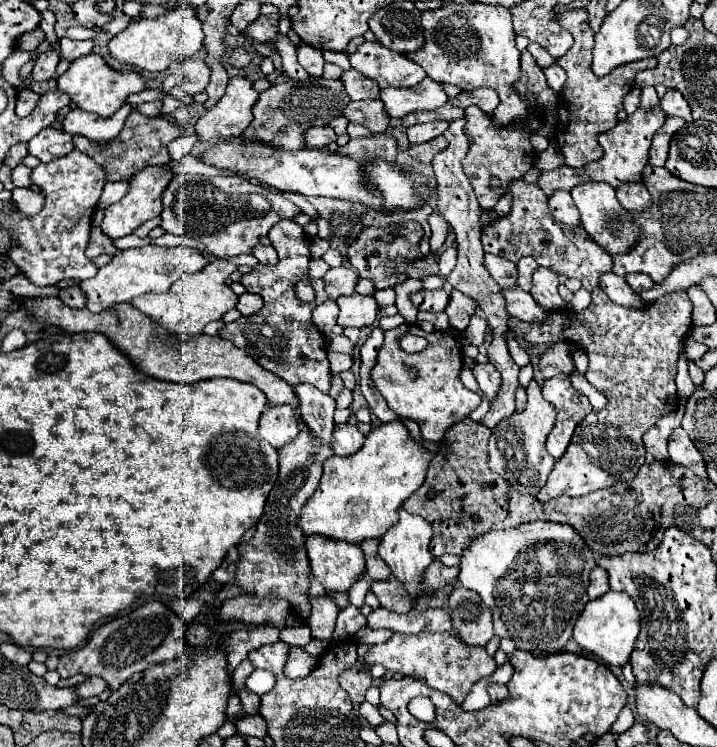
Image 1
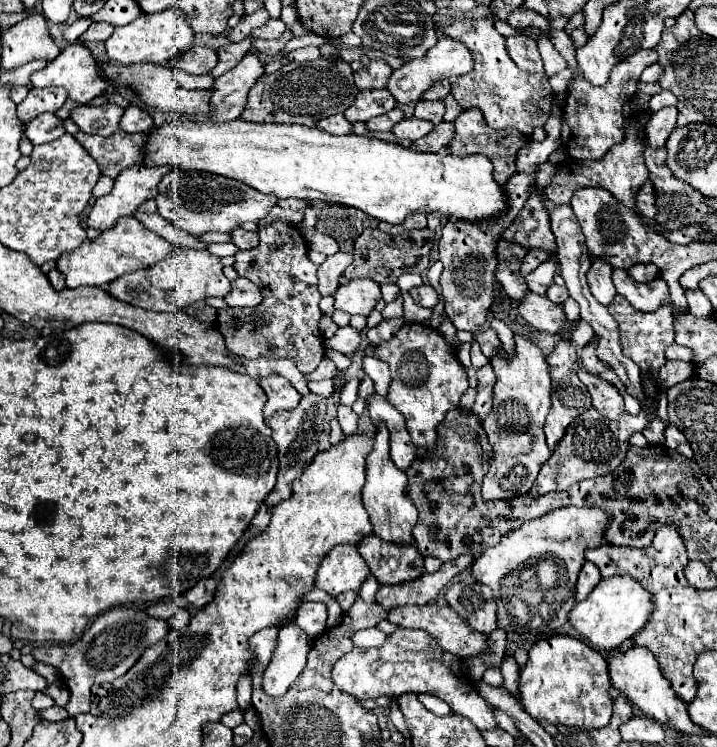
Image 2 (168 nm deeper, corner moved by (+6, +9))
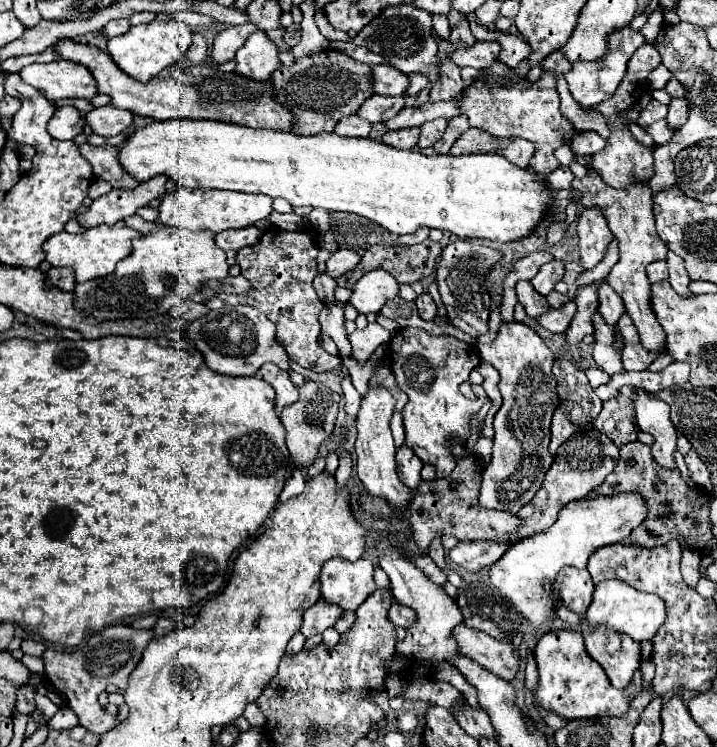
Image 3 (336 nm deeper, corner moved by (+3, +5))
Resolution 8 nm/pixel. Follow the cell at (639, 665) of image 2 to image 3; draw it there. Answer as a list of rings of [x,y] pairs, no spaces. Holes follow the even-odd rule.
[[[582,617],[582,631],[586,639],[586,651],[594,661],[602,665],[610,683],[616,689],[626,689],[634,673],[640,669],[640,645],[630,637],[606,627],[588,631]]]

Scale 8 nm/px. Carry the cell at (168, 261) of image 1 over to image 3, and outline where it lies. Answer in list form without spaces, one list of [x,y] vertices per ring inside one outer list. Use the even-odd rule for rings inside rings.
[[[118,221],[114,225],[98,225],[88,229],[82,235],[70,235],[66,231],[52,235],[44,243],[46,251],[46,261],[52,263],[54,267],[70,267],[76,273],[76,283],[92,281],[92,279],[102,279],[114,273],[116,265],[126,259],[132,253],[132,241],[136,237],[142,237],[140,231],[128,227],[124,221]]]

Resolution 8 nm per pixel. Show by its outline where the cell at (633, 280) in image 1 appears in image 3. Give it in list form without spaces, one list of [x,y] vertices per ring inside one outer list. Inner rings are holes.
[[[654,261],[646,267],[646,273],[648,273],[648,279],[652,283],[658,283],[658,281],[664,281],[666,279],[666,273],[668,273],[668,267],[666,267],[666,261]]]

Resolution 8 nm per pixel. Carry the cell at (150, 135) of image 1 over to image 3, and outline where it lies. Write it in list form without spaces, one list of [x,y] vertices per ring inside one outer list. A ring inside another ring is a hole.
[[[84,143],[84,145],[80,145],[80,153],[84,159],[90,161],[94,175],[98,179],[108,181],[112,187],[130,189],[130,187],[138,185],[138,179],[130,177],[130,173],[126,173],[126,169],[122,169],[120,157],[118,157],[118,153],[120,153],[118,147],[112,147],[112,145],[94,147],[90,143]]]

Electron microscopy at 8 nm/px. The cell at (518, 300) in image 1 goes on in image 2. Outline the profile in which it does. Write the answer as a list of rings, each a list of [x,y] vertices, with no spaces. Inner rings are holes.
[[[531,291],[519,303],[519,313],[531,327],[549,331],[549,333],[559,333],[559,329],[567,323],[567,317],[561,305]]]

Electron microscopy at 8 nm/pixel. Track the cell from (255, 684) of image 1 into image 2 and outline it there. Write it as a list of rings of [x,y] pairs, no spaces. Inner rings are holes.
[[[243,677],[239,681],[239,687],[237,687],[237,703],[241,709],[249,709],[251,707],[251,677]]]

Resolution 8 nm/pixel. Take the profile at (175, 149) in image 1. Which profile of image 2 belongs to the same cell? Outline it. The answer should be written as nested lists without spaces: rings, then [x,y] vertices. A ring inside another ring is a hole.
[[[143,163],[131,167],[131,169],[125,169],[117,179],[115,179],[115,187],[109,195],[105,197],[99,197],[87,217],[87,225],[97,229],[97,231],[105,231],[109,229],[119,217],[125,217],[125,215],[135,215],[137,207],[147,201],[147,199],[155,199],[155,193],[157,193],[157,185],[161,181],[163,175],[167,175],[171,171],[171,167],[167,165],[161,165],[161,167],[147,167]]]

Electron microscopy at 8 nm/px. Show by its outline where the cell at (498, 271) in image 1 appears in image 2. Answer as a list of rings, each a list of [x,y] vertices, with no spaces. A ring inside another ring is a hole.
[[[505,239],[499,243],[499,249],[497,249],[497,257],[499,257],[497,281],[503,285],[507,297],[515,301],[523,301],[525,293],[529,291],[523,275],[519,273],[521,261],[527,255],[527,251],[529,247],[523,247],[519,243],[505,241]]]

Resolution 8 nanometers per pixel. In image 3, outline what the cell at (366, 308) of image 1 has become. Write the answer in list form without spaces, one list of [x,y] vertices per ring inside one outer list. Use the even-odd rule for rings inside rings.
[[[378,269],[378,271],[366,273],[352,287],[352,297],[348,303],[358,313],[364,313],[364,315],[366,313],[380,313],[384,303],[396,295],[398,295],[398,281],[390,273]]]

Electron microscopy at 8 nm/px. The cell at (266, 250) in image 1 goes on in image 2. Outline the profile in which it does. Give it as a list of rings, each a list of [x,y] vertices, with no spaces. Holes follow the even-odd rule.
[[[241,227],[231,231],[231,241],[239,247],[239,249],[253,249],[259,245],[259,233],[257,231],[245,231]]]

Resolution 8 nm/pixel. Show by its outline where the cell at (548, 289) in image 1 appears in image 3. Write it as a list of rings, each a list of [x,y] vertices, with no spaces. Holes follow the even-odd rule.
[[[550,261],[550,263],[540,267],[540,271],[536,273],[536,277],[530,283],[540,295],[548,295],[554,289],[554,285],[562,279],[562,275],[564,275],[564,263]]]

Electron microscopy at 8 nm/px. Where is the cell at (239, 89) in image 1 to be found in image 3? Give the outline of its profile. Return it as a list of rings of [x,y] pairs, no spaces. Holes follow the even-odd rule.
[[[256,31],[236,53],[234,73],[252,81],[266,81],[278,65],[278,47],[266,37],[264,31]]]

